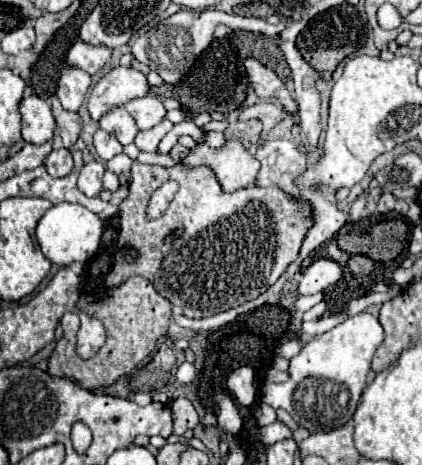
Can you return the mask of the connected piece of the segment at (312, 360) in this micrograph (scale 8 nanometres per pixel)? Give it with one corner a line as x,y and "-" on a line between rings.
360,312
356,316
350,316
342,324
334,326
332,330
328,330
322,336
312,338
308,344
304,344
300,354
290,360
290,368
288,368
290,380
284,384
266,382
260,388
260,396
262,396
260,400
274,406
274,408
284,408
298,424
310,428
310,422
300,412
294,412
294,392
306,378
316,378
318,382
330,382
332,384
332,390
324,392
324,394
330,394
330,398
342,398
340,392
346,392
346,396
350,400
348,400
344,414
340,414
338,420
342,420
342,418
348,420
356,412
356,404
358,404
362,390
366,386
372,356
378,350
378,346
382,344
382,340
384,340
384,328
380,326
380,322
374,314

